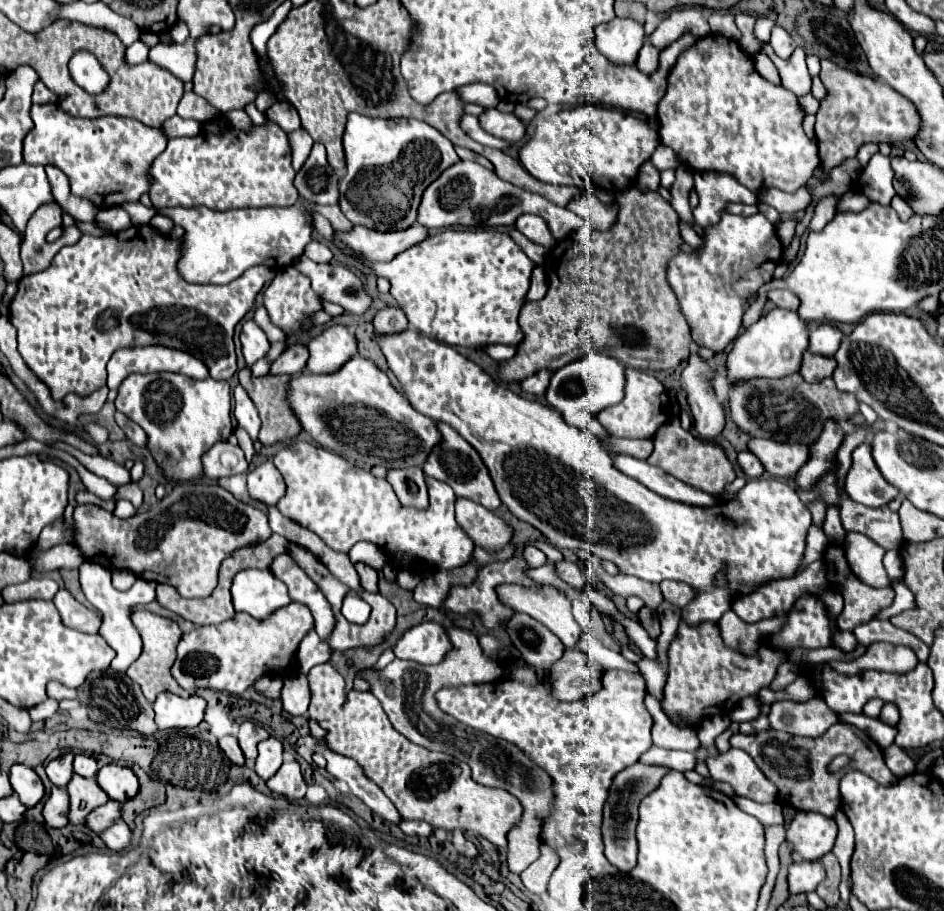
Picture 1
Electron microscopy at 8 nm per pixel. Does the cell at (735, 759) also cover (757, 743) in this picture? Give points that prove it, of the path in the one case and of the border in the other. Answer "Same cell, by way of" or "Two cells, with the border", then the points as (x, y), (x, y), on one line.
Two cells, with the border (731, 747), (744, 750), (754, 759), (758, 768), (764, 773), (764, 776), (773, 785), (776, 785), (777, 801)

